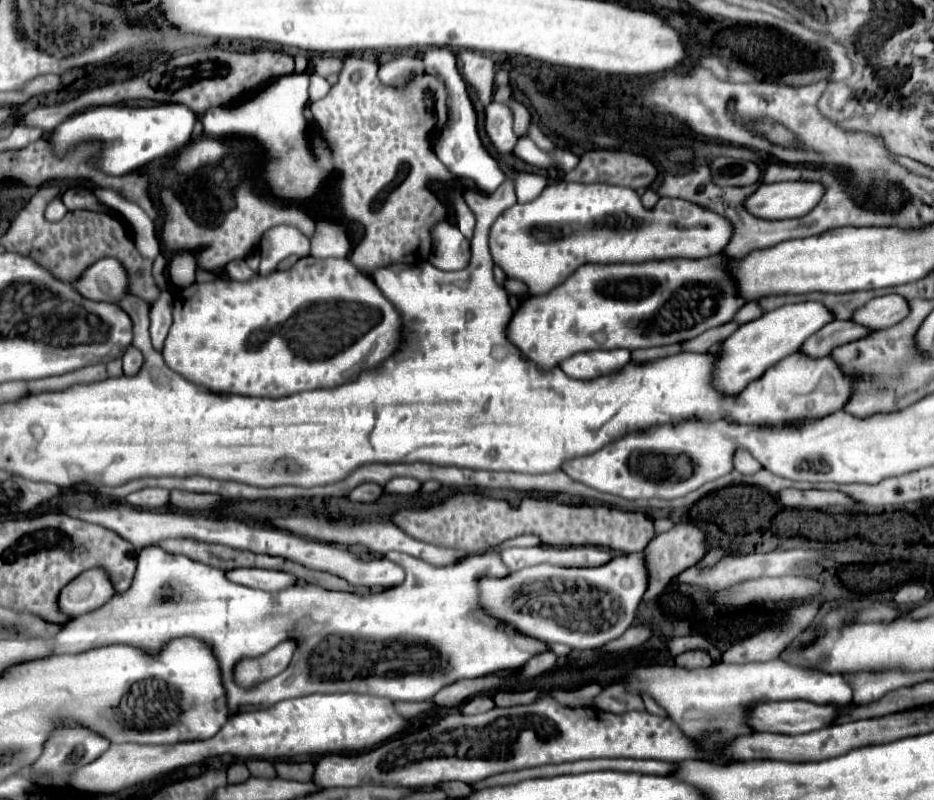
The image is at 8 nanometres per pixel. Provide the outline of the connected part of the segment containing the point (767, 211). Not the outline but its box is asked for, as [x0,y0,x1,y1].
[746,181,826,219]

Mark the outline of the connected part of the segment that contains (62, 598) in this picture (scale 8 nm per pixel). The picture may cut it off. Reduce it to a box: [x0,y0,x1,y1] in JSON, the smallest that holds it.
[58,569,114,615]

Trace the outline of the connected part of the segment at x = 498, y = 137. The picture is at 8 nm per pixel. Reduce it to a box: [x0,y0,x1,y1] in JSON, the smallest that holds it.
[484,101,516,153]

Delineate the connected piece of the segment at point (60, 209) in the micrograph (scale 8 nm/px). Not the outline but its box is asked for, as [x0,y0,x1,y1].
[46,195,66,221]

